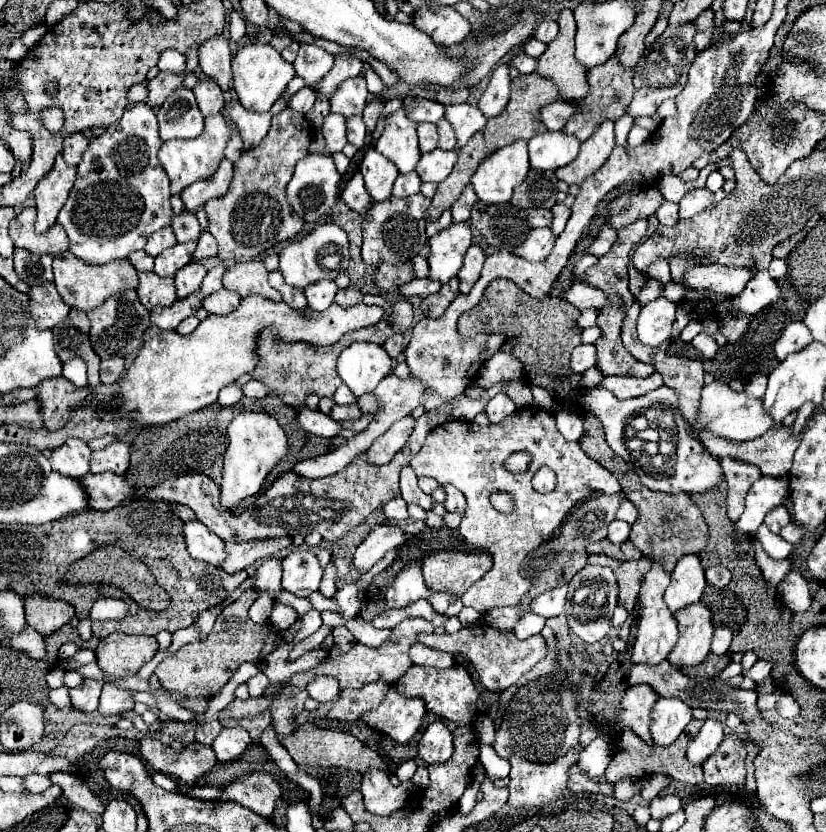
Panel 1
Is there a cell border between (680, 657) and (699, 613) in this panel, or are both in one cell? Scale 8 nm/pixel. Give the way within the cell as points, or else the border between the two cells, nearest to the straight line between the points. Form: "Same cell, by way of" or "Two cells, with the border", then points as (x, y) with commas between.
Same cell, by way of (684, 657)

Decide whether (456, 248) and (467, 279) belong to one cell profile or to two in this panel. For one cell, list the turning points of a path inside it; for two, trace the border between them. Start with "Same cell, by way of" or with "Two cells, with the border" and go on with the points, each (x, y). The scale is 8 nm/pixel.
Two cells, with the border (457, 277), (460, 268), (463, 264), (464, 256), (466, 255), (468, 248), (473, 244)

